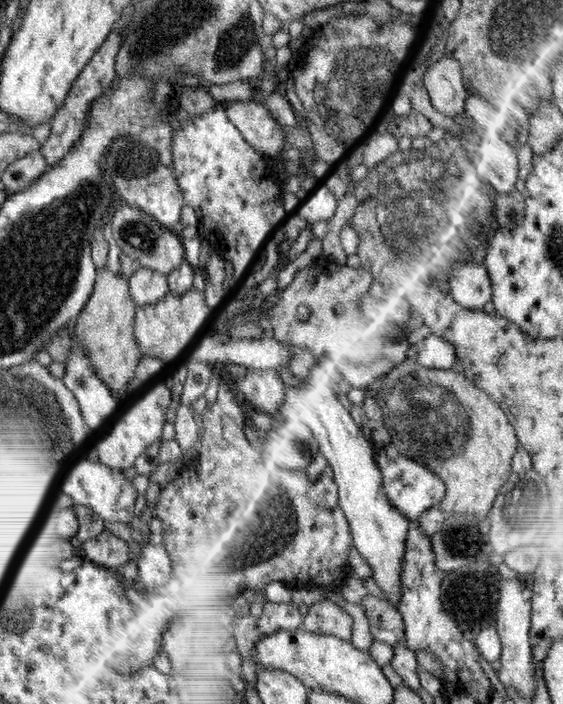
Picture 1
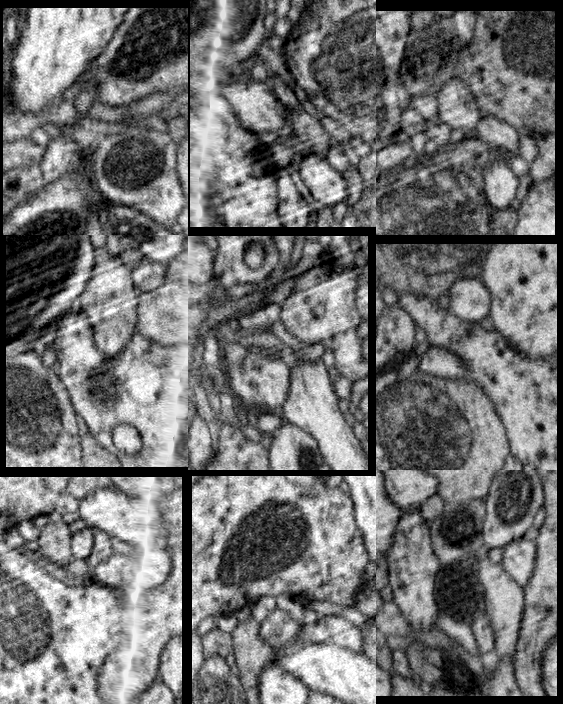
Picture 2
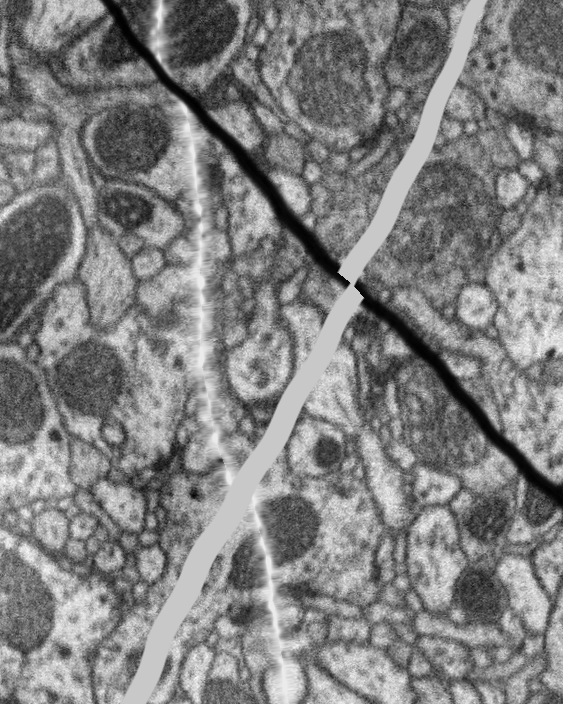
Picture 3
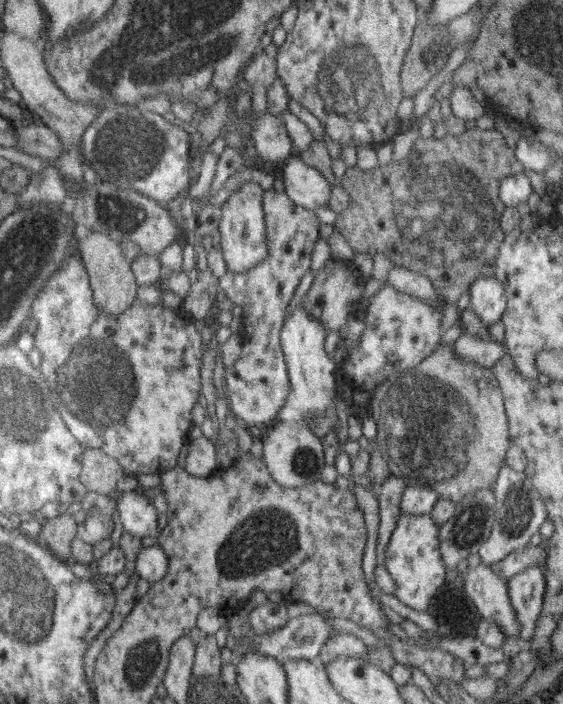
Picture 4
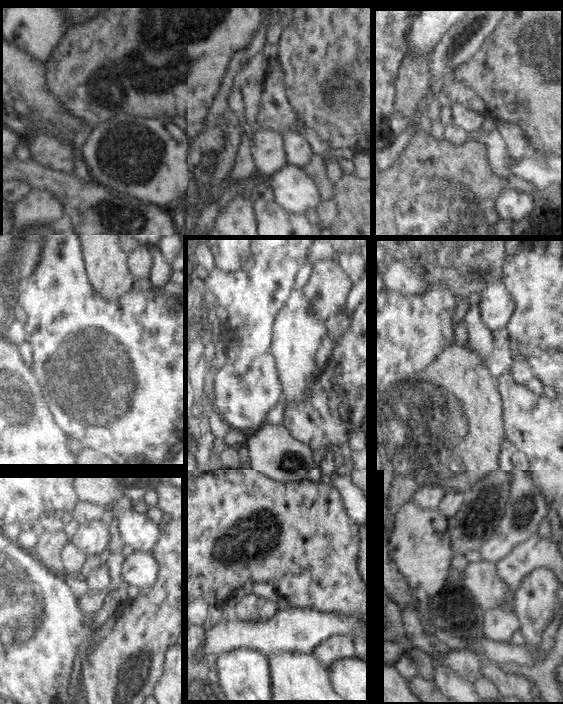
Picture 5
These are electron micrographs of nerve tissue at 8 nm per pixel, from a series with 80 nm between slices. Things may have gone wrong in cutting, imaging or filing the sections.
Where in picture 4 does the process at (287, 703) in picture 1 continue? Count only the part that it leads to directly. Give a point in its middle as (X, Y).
(263, 682)

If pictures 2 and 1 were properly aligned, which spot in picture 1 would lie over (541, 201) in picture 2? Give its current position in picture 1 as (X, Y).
(545, 186)

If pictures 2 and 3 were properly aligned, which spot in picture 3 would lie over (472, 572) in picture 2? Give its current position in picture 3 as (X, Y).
(500, 570)

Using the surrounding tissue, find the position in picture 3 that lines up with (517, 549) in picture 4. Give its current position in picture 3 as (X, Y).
(540, 531)

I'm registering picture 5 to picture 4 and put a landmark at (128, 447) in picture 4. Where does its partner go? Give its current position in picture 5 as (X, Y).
(123, 442)

